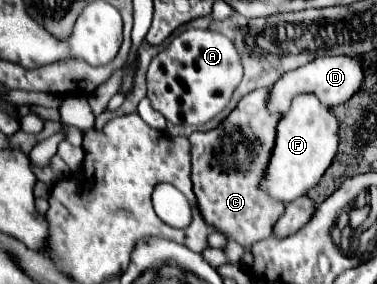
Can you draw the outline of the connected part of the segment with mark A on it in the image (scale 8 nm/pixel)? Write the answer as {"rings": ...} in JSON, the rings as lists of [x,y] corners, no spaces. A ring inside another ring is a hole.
{"rings":[[[189,29],[153,57],[147,69],[147,99],[173,125],[203,125],[227,107],[239,81],[241,61],[233,43],[211,29]]]}

